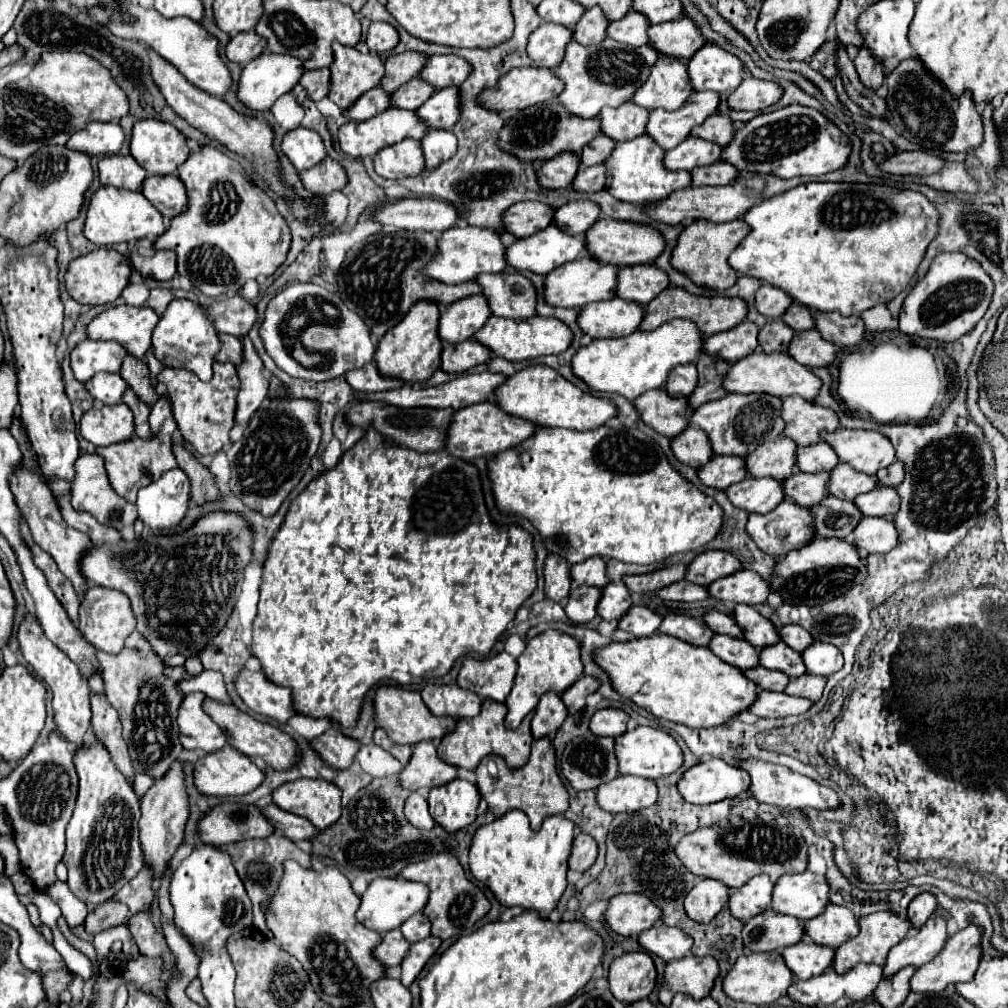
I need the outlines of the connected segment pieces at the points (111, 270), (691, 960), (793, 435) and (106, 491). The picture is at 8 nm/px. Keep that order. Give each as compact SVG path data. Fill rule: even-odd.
M103 247L87 255L81 255L69 263L65 273L65 287L67 293L81 305L107 305L119 299L121 291L129 283L129 275L131 275L129 261L115 249Z
M683 957L669 961L663 983L659 987L659 1001L669 1007L677 993L687 993L693 999L703 999L711 993L713 981L719 975L719 965L713 957Z
M801 397L783 399L783 437L793 439L797 445L815 445L821 431L835 431L839 427L837 415L813 401L803 401Z
M85 453L75 461L75 477L71 481L71 505L79 511L91 513L99 523L111 525L115 529L123 529L127 525L133 525L137 519L137 509L133 503L127 503L121 495L117 495L107 479L103 459L95 453Z

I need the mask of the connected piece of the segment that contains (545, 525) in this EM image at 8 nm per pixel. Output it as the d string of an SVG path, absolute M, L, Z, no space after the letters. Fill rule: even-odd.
M539 427L529 439L525 439L523 443L505 449L503 453L493 455L491 461L487 461L487 469L489 469L489 479L493 481L493 497L497 503L497 509L503 515L517 515L517 517L525 517L527 521L533 523L533 527L539 531L541 541L545 545L545 549L549 551L549 555L559 555L563 557L567 563L575 565L581 563L589 557L611 557L611 559L619 559L625 563L639 563L639 565L647 565L647 563L659 563L665 561L667 557L675 555L675 553L683 553L683 551L691 551L691 549L699 549L705 543L709 543L715 533L719 533L719 525L723 521L723 511L719 509L719 505L715 505L715 501L711 501L711 497L703 497L703 493L699 493L699 489L695 489L691 483L687 483L675 469L671 469L667 457L663 455L663 451L659 449L657 443L647 441L647 435L641 433L639 429L615 429L615 427L599 427L599 429L591 429L591 431L565 431L561 428Z

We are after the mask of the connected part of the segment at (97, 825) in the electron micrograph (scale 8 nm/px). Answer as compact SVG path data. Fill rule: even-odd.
M99 741L91 749L75 753L79 775L79 795L73 817L67 825L67 847L63 863L69 869L67 885L87 907L97 907L111 899L127 881L143 869L143 853L139 847L139 797L121 771L113 767L107 751Z

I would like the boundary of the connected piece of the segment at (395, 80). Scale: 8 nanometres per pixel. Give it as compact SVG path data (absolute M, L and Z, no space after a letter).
M399 53L399 55L389 55L385 59L385 75L381 79L381 89L387 93L393 93L395 89L399 89L399 85L407 83L409 79L413 79L419 69L423 69L427 57L421 53Z

